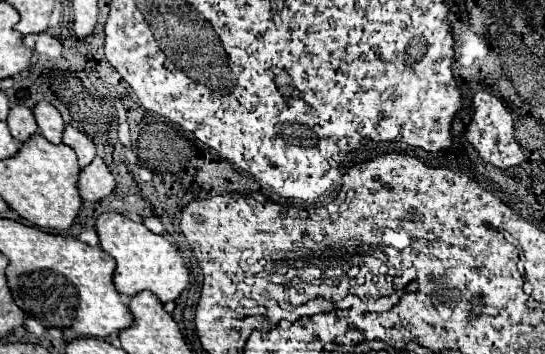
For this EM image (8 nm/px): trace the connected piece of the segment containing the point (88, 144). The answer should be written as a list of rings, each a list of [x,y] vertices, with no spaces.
[[[66,124],[66,128],[64,128],[64,138],[62,138],[62,142],[68,144],[68,146],[76,152],[80,166],[90,164],[90,162],[94,160],[94,156],[96,156],[96,148],[94,148],[92,140],[90,140],[84,132],[72,128],[70,124]]]

